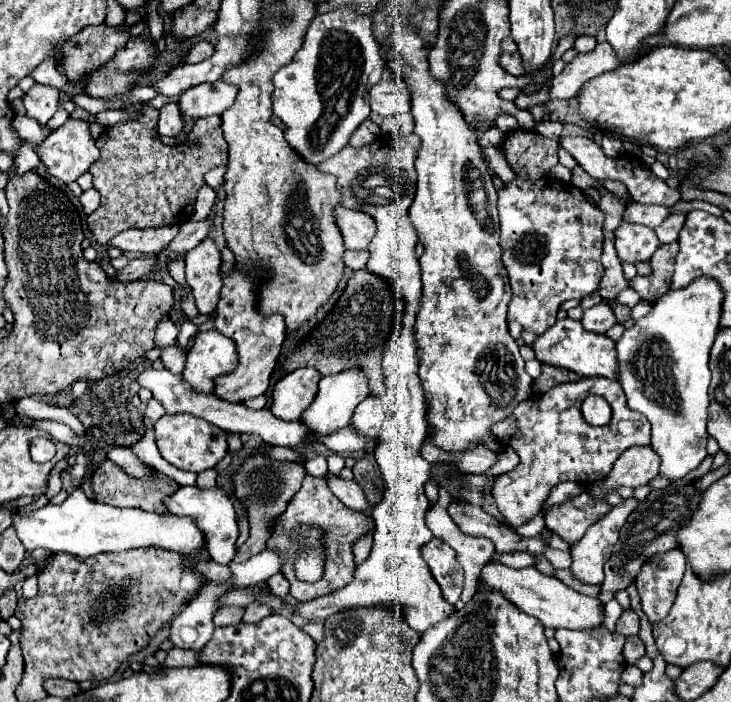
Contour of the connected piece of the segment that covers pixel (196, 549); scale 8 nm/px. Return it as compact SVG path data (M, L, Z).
M76 488L60 506L46 504L44 508L28 516L20 516L16 512L12 526L16 528L16 534L26 552L42 546L52 554L66 552L74 554L76 558L88 558L102 552L126 552L134 548L162 548L184 556L194 556L200 554L202 548L206 548L204 532L188 516L96 504L84 496L82 488Z

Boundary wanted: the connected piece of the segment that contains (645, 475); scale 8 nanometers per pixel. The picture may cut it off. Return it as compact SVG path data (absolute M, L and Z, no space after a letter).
M632 446L624 450L624 454L620 454L612 468L612 474L608 474L604 482L598 482L590 490L600 500L604 500L604 494L610 490L618 490L618 486L638 488L642 484L648 484L654 476L658 476L658 466L660 456L652 446Z

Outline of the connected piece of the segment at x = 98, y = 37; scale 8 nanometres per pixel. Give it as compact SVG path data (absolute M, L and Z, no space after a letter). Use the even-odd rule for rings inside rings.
M106 24L84 28L80 34L76 34L76 38L68 40L68 46L64 46L64 62L60 64L66 68L68 82L84 82L88 72L108 62L116 50L126 46L128 40L130 26L124 30L116 30Z

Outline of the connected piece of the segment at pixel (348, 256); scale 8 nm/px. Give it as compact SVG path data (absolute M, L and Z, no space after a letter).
M364 250L364 252L346 252L344 254L344 264L350 270L362 270L368 262L368 256L370 256L368 250Z

